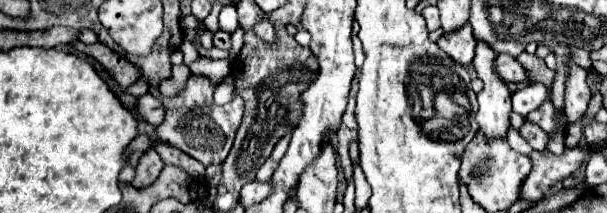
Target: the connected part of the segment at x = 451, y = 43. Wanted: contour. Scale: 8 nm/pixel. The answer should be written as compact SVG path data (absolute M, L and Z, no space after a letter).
M466 24L464 28L456 30L456 32L448 32L442 34L436 42L454 62L462 64L462 66L470 66L472 58L474 58L474 48L476 48L476 40L472 34L472 26Z

